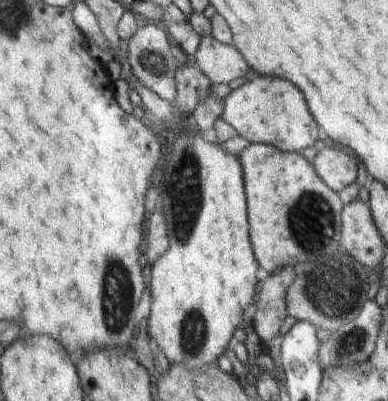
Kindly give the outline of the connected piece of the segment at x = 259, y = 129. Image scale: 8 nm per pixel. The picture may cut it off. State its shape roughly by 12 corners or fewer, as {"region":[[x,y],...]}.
{"region":[[253,78],[221,117],[250,143],[313,147],[319,126],[301,90]]}

